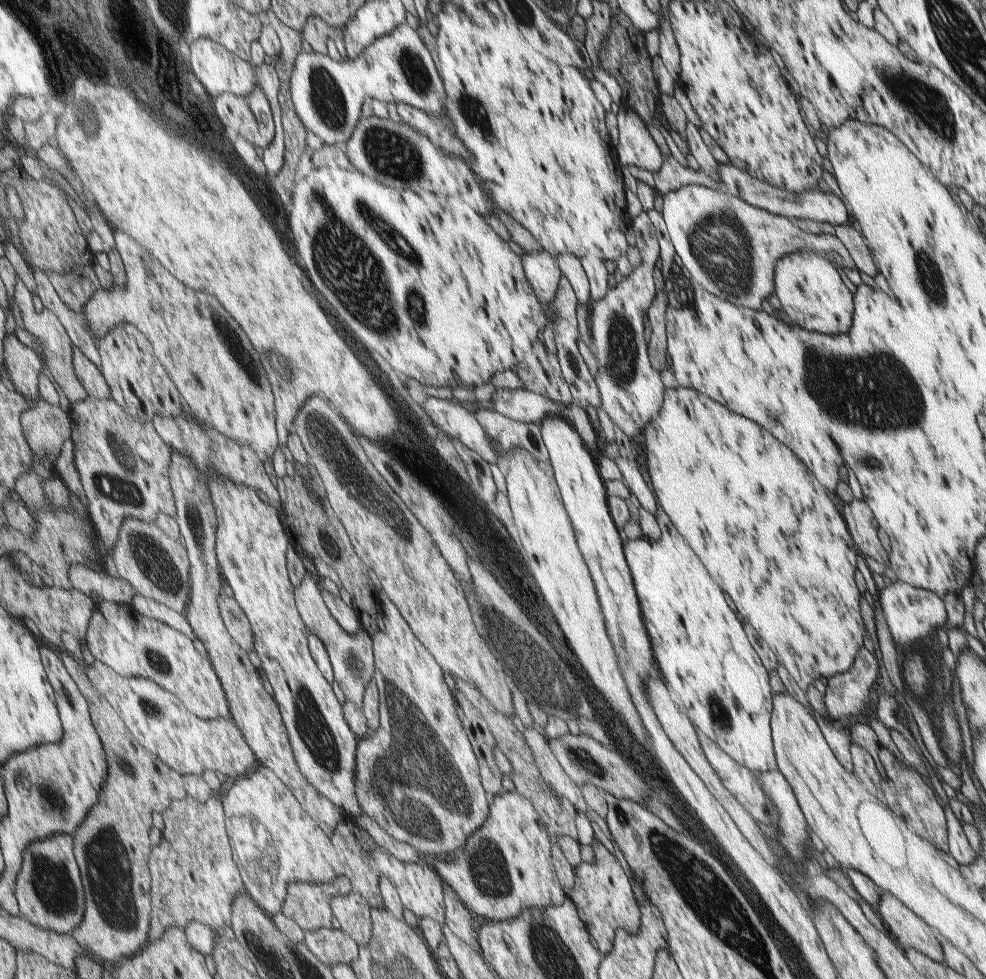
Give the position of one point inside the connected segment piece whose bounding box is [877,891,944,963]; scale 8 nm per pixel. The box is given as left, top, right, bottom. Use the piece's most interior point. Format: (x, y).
(912, 932)

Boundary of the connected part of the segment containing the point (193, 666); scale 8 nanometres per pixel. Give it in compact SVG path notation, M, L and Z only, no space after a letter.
M102 600L86 634L86 644L96 661L104 662L124 676L151 678L166 690L179 696L194 713L206 720L231 718L232 706L220 686L220 676L212 660L198 652L194 639L161 620L144 616L134 604L112 603Z

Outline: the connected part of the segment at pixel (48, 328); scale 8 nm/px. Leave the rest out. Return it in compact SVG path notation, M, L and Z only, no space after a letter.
M16 275L15 286L15 301L18 304L24 328L33 334L33 336L40 342L42 351L46 355L46 365L49 373L56 380L56 384L61 386L64 394L73 403L79 403L81 400L89 398L88 390L83 382L80 382L78 374L76 374L76 345L70 332L60 317L50 309L46 308L43 312L38 312L38 306L34 302L34 294L32 290L24 284L24 280Z

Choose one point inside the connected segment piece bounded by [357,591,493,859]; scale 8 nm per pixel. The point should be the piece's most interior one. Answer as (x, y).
(419, 778)

